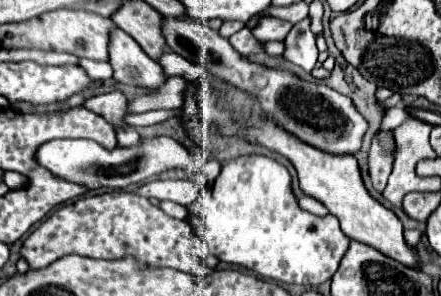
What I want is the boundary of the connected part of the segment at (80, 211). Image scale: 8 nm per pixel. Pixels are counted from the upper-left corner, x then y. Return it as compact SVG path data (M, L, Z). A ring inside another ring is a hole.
M123 190L85 196L73 204L59 208L35 232L31 232L21 248L21 256L27 258L31 268L43 268L67 254L107 260L139 256L139 260L145 264L167 266L189 272L193 276L209 276L213 272L211 268L203 266L207 244L199 240L189 222L175 220L167 216L159 206L153 206L147 198Z

